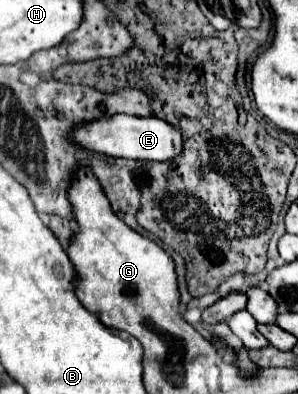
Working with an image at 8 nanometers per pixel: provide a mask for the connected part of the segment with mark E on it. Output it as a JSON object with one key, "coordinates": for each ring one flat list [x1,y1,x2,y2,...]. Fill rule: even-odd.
{"coordinates":[[114,115,94,119,92,123,78,125,74,131,74,141,86,149,98,151,108,157,124,157,136,161,170,161,180,155,184,147,184,139,180,135,180,127,172,127,170,123,158,117,130,117,130,115]]}

